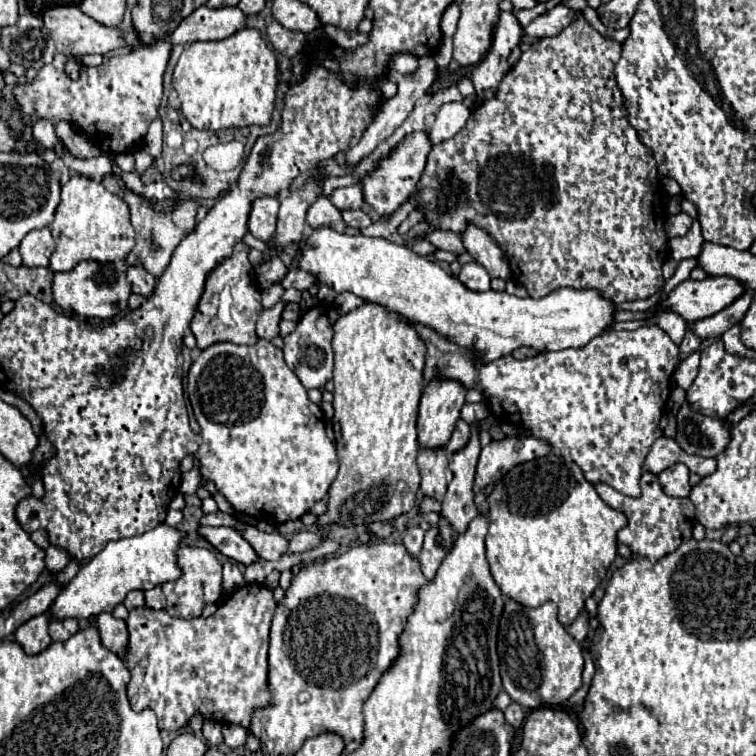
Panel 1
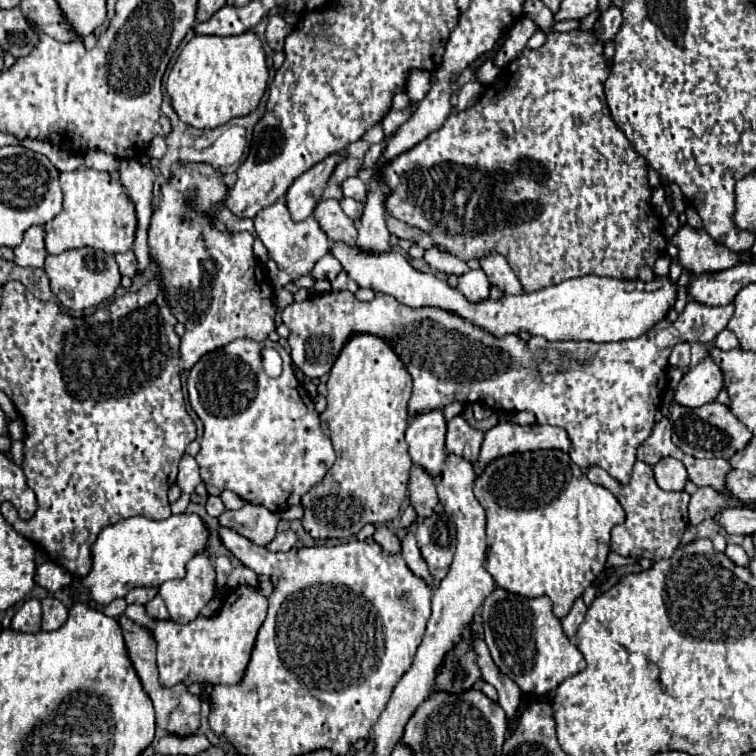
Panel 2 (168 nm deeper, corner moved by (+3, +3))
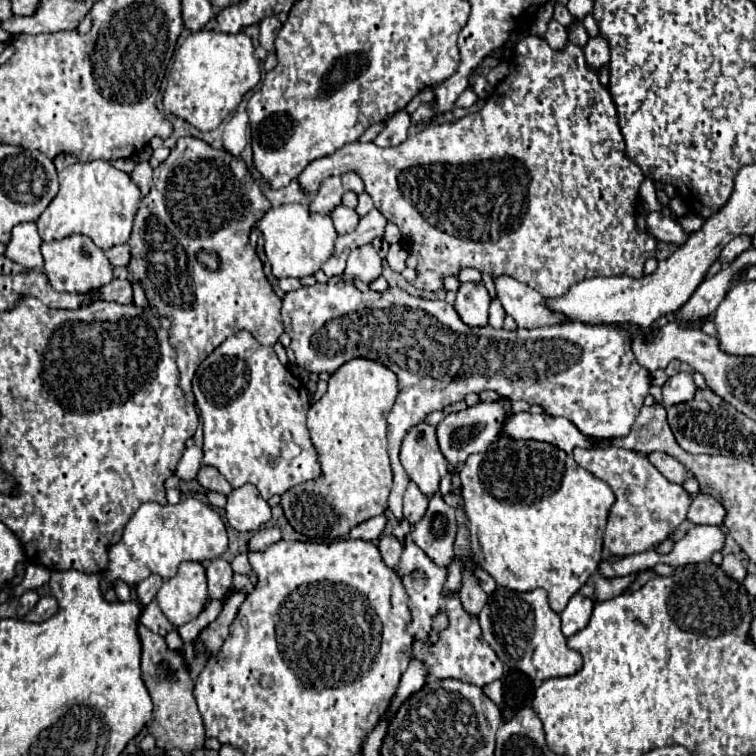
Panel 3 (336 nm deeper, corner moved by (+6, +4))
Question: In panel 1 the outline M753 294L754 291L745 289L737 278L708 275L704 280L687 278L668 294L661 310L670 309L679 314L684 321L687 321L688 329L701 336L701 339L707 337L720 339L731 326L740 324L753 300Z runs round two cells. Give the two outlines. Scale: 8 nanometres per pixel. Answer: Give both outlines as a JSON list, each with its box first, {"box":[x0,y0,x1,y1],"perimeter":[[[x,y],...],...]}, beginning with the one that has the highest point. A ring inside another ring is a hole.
[{"box":[661,277,746,324],"perimeter":[[[712,277],[704,280],[687,278],[668,294],[661,310],[670,309],[688,324],[717,314],[746,292],[737,278]]]},{"box":[688,289,754,339],"perimeter":[[[746,289],[746,292],[735,299],[735,302],[732,302],[730,306],[715,315],[688,324],[688,329],[692,330],[695,335],[701,336],[701,339],[707,337],[720,339],[731,326],[740,324],[753,300],[753,294],[754,291]]]}]

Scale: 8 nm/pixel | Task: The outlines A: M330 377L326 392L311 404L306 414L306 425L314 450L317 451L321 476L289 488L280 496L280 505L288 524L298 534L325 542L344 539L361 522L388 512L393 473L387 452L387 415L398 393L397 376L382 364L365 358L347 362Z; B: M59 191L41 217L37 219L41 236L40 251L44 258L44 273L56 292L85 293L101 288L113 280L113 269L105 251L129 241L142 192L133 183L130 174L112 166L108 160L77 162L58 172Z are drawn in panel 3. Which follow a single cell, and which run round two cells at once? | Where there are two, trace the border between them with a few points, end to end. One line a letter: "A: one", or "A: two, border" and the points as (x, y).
A: one
B: two, border (42, 241), (57, 239), (72, 233), (83, 233), (104, 251)

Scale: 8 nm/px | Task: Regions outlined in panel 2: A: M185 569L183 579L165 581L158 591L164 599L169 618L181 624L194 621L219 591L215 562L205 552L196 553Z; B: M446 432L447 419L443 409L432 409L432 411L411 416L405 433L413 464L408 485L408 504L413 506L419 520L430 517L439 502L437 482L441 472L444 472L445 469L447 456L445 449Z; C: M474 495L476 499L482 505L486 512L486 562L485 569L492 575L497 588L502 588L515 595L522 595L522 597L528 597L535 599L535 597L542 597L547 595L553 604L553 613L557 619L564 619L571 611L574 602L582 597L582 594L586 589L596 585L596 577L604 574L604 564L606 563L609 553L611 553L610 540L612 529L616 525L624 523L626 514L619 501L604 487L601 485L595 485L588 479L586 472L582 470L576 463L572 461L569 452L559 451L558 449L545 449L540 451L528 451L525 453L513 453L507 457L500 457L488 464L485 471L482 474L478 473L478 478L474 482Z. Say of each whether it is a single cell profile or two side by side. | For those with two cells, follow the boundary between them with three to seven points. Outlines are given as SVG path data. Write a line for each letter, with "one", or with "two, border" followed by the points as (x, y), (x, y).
A: one
B: two, border (413, 465), (417, 464), (423, 467), (437, 479)
C: one

